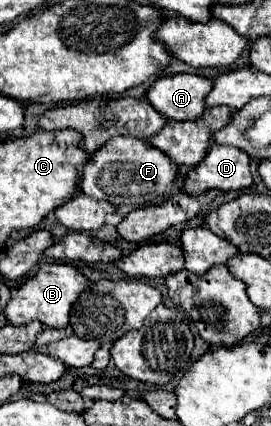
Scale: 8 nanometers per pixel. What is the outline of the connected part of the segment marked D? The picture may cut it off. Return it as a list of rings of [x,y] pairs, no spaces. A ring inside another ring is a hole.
[[[213,145],[207,157],[185,179],[185,193],[201,195],[209,189],[239,191],[253,185],[249,155],[237,147]]]

